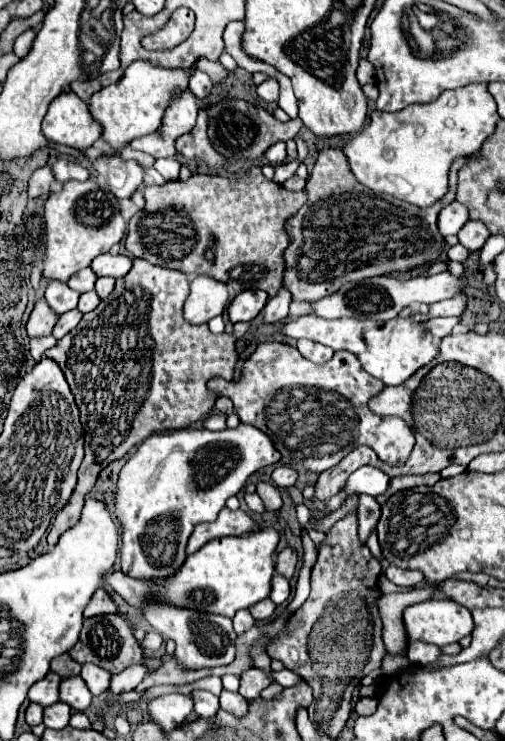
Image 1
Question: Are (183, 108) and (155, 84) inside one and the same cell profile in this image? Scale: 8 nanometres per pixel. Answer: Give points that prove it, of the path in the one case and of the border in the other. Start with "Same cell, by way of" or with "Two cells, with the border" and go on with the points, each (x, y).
Two cells, with the border (129, 146), (132, 139), (154, 134), (154, 131), (161, 125), (164, 113), (173, 104), (173, 100), (189, 90)

